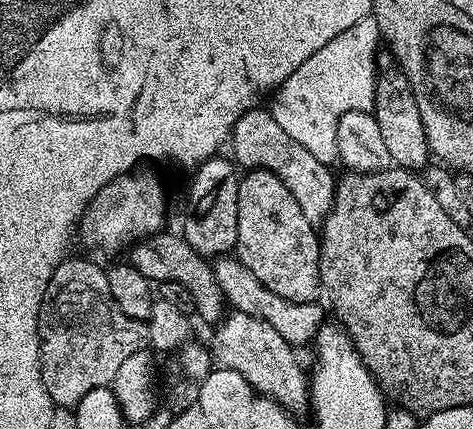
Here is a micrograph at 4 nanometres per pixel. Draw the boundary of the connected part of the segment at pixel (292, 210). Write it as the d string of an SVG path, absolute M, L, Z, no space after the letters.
M251 169L241 174L238 183L238 248L236 256L256 279L268 291L280 295L280 299L288 299L292 303L308 303L319 296L322 284L320 283L320 251L318 243L320 237L316 227L304 219L304 211L300 211L300 203L296 203L292 191L272 175L272 171Z

